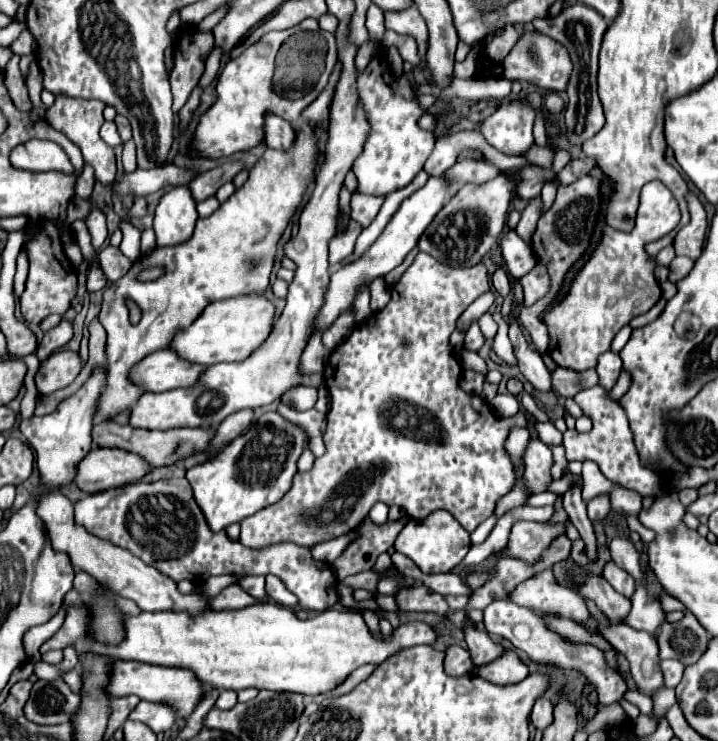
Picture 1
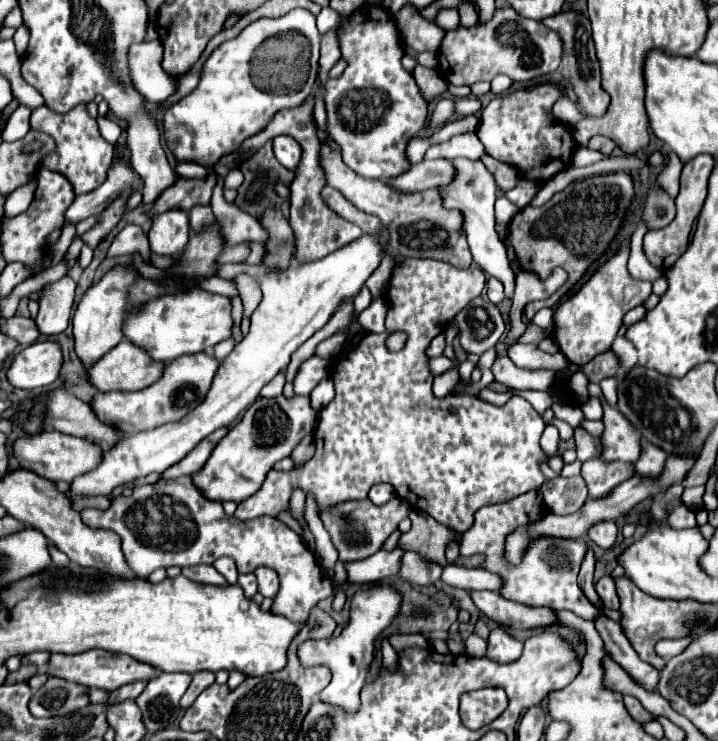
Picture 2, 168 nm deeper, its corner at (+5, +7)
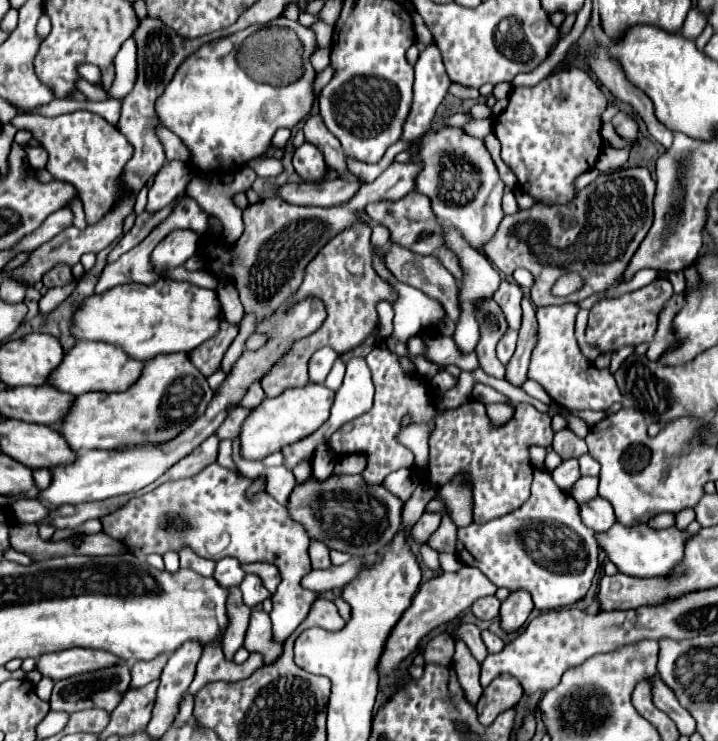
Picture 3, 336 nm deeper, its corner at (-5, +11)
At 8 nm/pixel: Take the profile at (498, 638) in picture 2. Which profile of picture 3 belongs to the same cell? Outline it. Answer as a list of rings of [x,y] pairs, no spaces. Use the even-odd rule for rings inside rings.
[[[520,590],[520,592],[512,592],[508,596],[508,600],[504,600],[504,604],[500,606],[500,628],[504,632],[518,632],[522,628],[522,624],[526,622],[528,614],[532,612],[534,604],[532,598],[528,596],[528,592]]]

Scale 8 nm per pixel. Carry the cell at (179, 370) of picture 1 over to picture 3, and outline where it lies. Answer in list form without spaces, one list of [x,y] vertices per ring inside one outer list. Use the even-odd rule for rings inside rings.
[[[78,342],[62,360],[60,368],[52,374],[50,386],[80,396],[84,392],[124,392],[142,376],[144,362],[128,356],[120,346],[106,342]]]

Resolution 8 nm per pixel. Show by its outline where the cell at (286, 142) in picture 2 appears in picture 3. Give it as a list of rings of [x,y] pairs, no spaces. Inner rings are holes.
[[[304,142],[292,156],[292,164],[296,168],[296,172],[304,178],[304,180],[318,180],[324,176],[324,172],[328,170],[326,164],[324,164],[324,158],[322,158],[322,152]]]

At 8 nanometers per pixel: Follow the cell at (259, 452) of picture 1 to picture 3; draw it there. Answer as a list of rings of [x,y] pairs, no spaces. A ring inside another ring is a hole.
[[[306,384],[304,388],[288,388],[276,398],[266,398],[242,422],[240,430],[240,456],[244,460],[264,460],[266,456],[290,446],[312,432],[316,432],[330,416],[334,392],[322,384]]]

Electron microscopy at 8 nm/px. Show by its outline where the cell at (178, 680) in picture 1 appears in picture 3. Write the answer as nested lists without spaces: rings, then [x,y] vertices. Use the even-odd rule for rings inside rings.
[[[68,648],[68,652],[52,652],[48,656],[40,656],[36,670],[40,670],[42,676],[48,676],[56,682],[62,678],[70,678],[84,672],[96,672],[116,664],[118,658],[110,652],[90,648]]]

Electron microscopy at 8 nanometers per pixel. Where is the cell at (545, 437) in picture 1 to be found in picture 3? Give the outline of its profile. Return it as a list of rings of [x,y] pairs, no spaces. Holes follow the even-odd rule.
[[[568,428],[554,434],[552,448],[554,448],[554,452],[558,452],[564,460],[568,460],[568,458],[578,458],[578,456],[582,456],[582,454],[588,450],[586,444],[584,444],[584,440],[578,438],[578,436],[576,436],[572,430],[568,430]]]

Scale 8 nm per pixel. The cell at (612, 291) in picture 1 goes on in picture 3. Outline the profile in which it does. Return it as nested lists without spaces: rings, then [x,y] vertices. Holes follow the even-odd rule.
[[[664,278],[664,282],[652,282],[636,292],[620,294],[614,298],[602,298],[590,308],[586,340],[590,346],[596,346],[604,352],[618,352],[624,346],[638,346],[642,342],[650,342],[658,326],[658,310],[672,296],[672,284]]]

